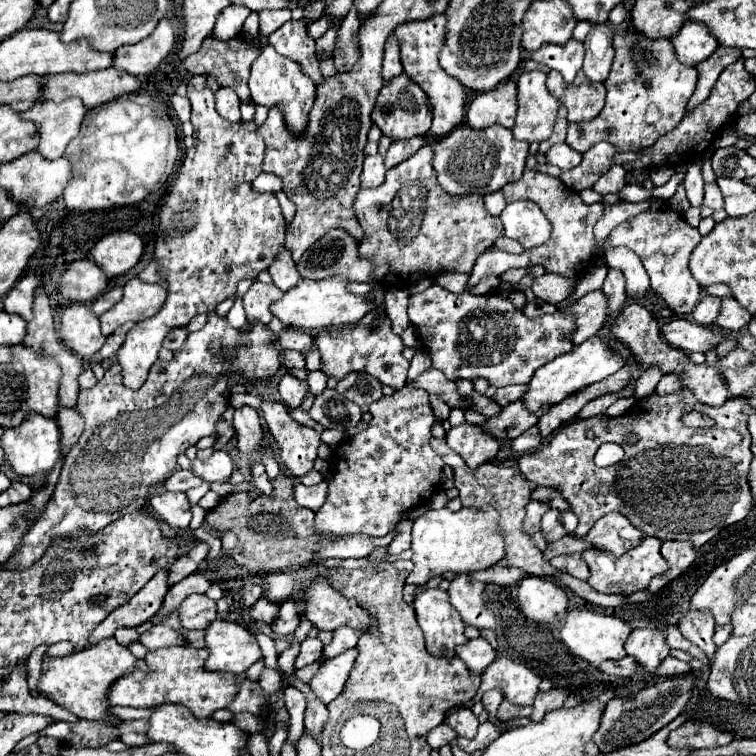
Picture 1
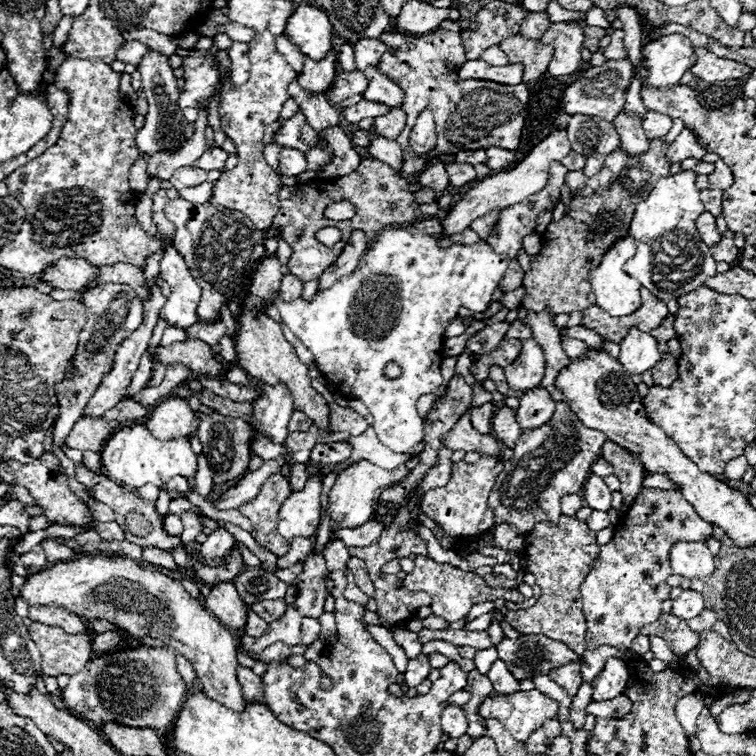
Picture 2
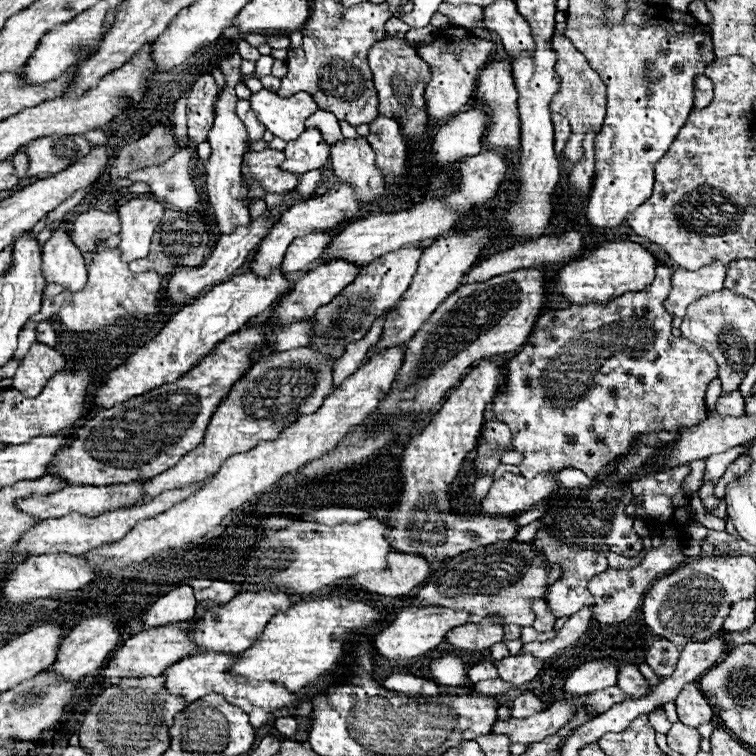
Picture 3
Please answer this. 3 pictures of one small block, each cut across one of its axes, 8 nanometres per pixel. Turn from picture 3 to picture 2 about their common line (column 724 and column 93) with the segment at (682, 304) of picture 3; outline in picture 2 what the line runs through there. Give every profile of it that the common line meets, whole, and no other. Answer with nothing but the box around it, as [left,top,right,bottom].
[42,258,96,290]

